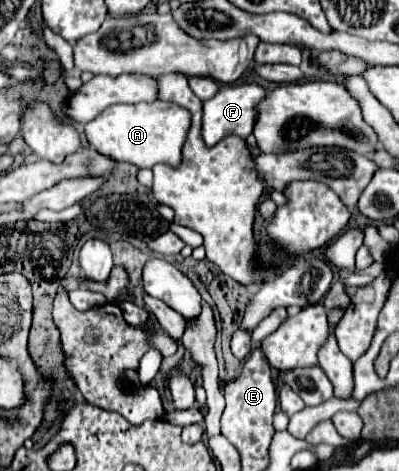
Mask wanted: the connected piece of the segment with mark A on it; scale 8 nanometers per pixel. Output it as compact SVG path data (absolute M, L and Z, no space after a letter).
M137 103L137 105L115 105L107 107L97 119L85 125L89 145L99 153L109 155L117 161L133 163L137 167L153 167L165 163L177 167L181 163L181 147L191 127L191 113L175 103Z

